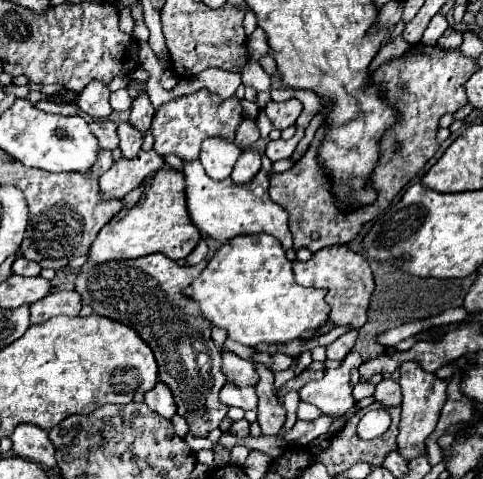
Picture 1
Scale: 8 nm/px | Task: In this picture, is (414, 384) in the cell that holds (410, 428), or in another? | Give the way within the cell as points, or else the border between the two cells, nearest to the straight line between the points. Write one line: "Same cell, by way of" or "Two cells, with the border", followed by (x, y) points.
Same cell, by way of (407, 391)

